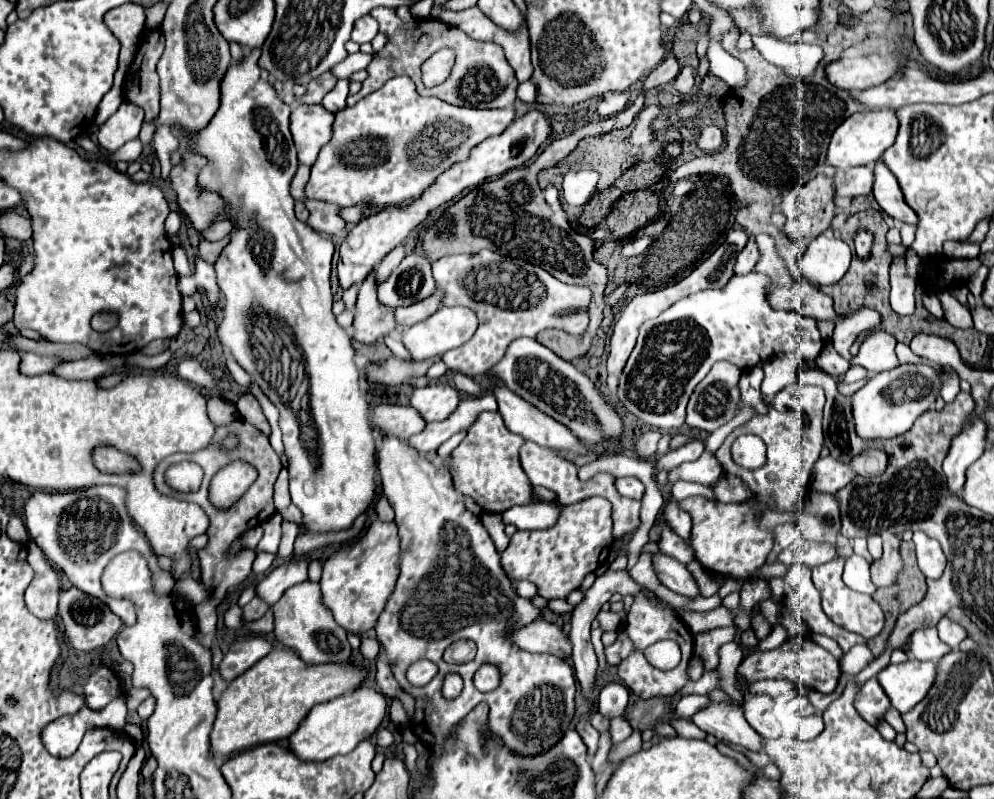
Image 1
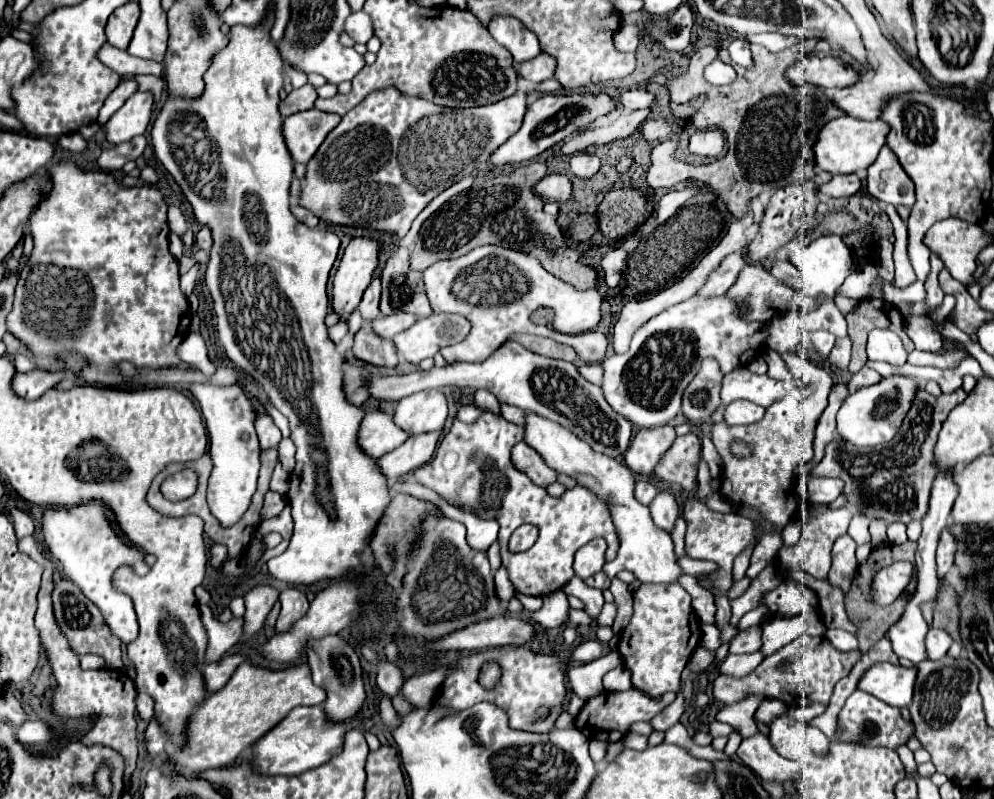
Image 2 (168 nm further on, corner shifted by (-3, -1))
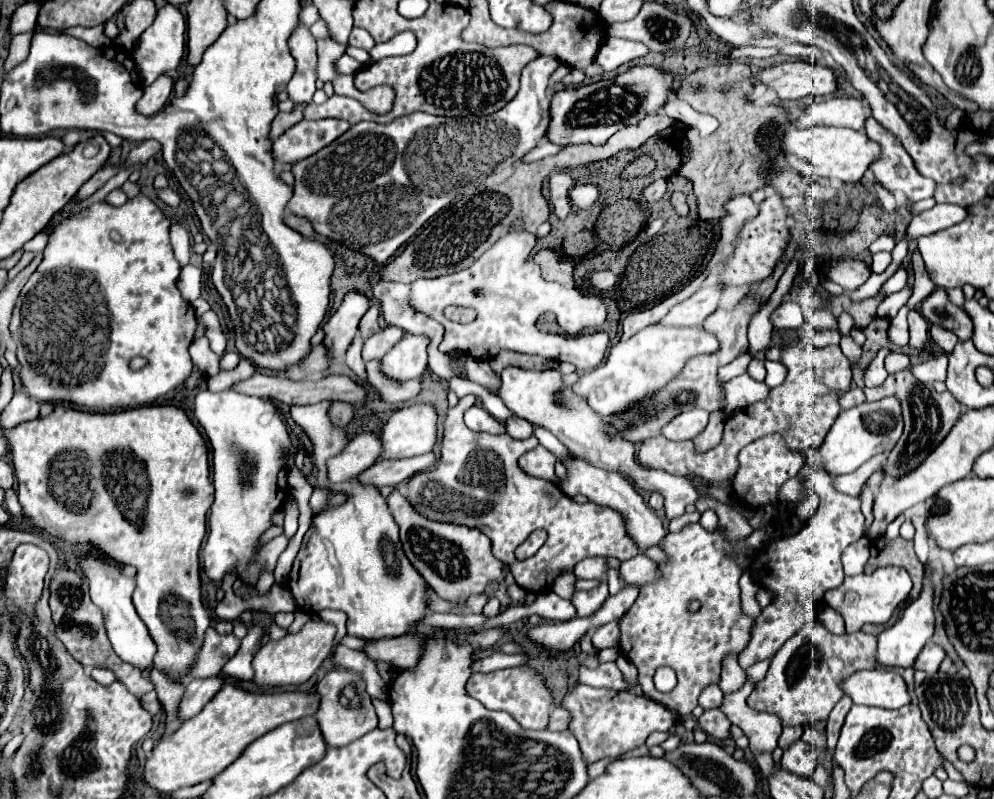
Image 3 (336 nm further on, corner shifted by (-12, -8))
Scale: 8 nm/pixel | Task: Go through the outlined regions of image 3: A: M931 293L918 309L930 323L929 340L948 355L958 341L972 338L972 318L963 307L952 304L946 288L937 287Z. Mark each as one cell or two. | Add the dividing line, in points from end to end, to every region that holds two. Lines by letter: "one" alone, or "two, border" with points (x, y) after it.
A: two, border (930, 324), (932, 322), (939, 323), (943, 327), (948, 328), (959, 340)

